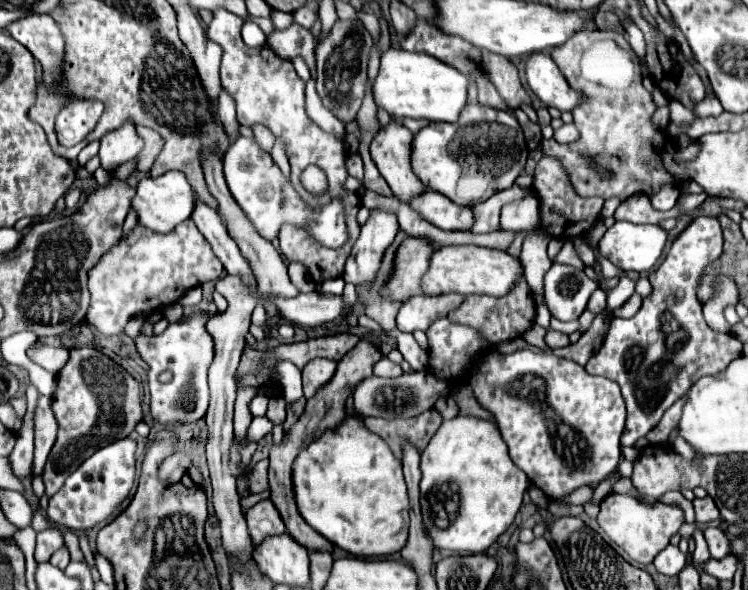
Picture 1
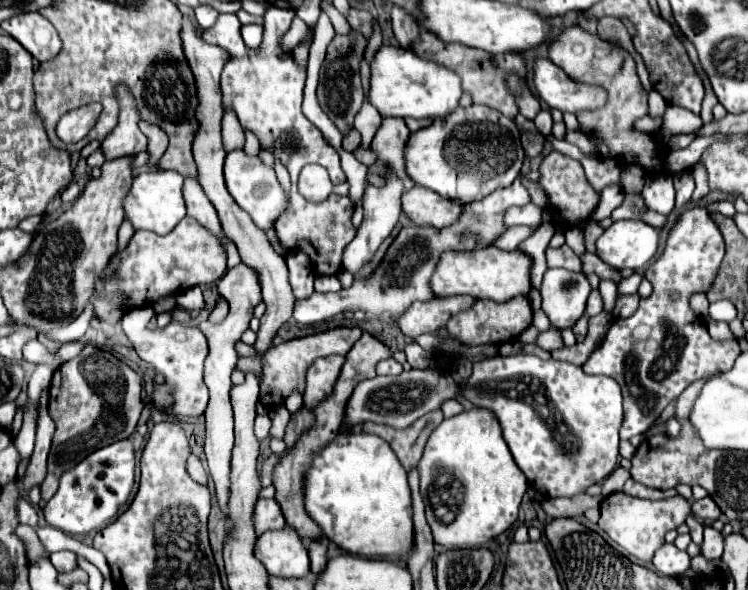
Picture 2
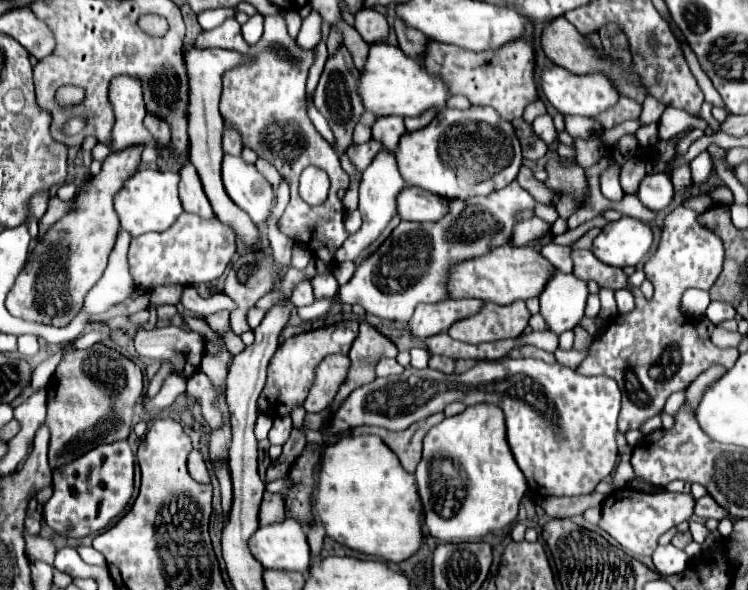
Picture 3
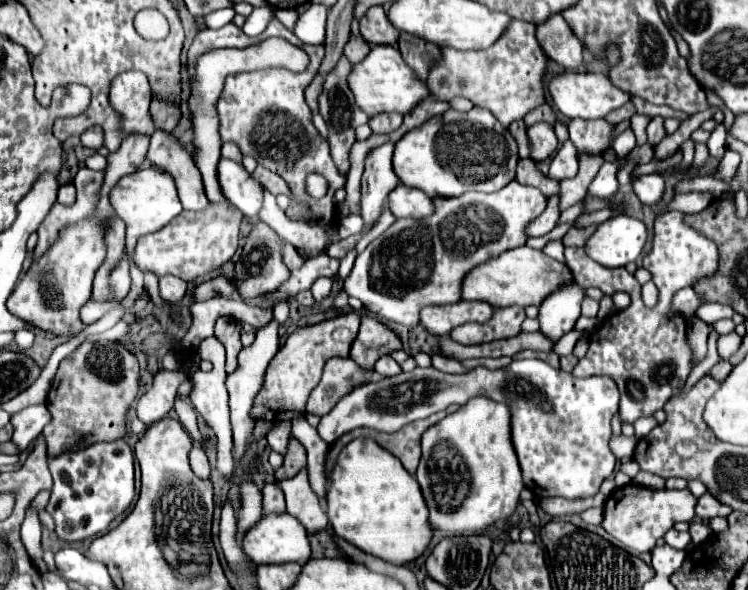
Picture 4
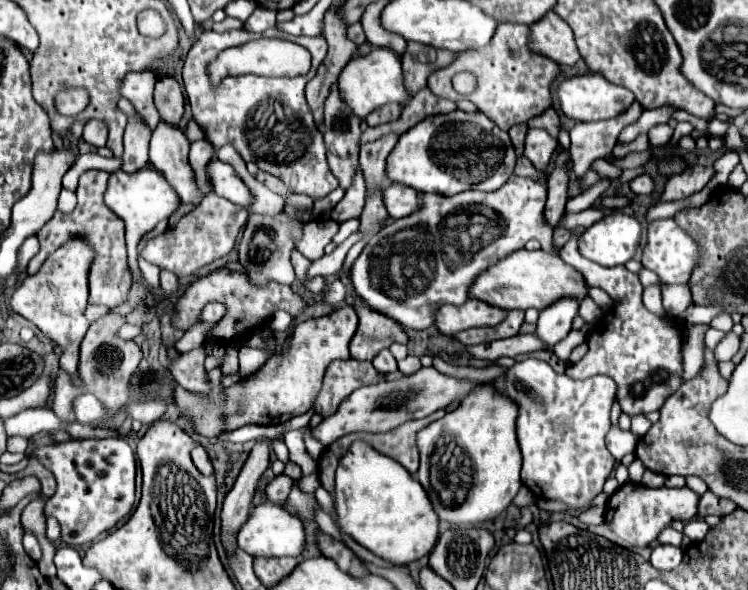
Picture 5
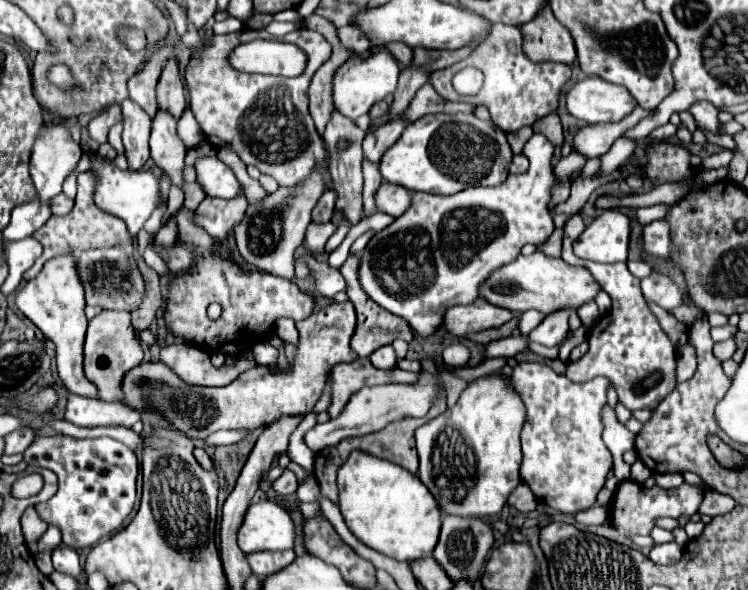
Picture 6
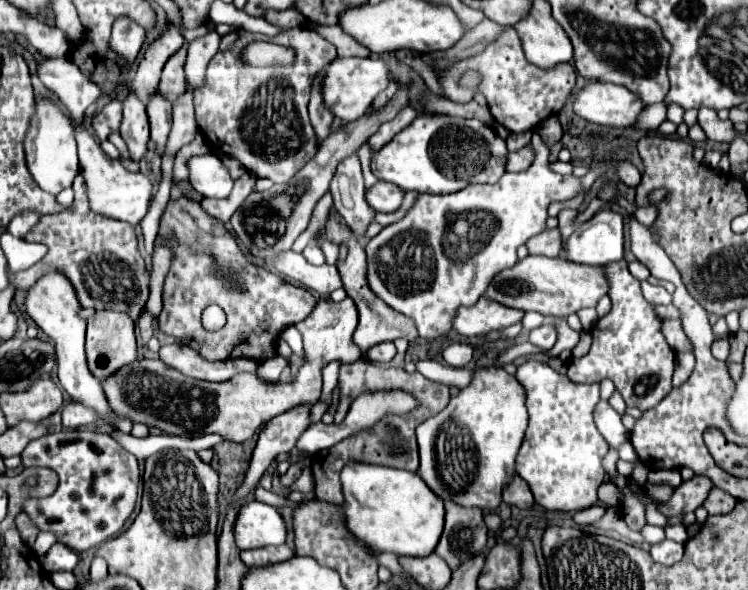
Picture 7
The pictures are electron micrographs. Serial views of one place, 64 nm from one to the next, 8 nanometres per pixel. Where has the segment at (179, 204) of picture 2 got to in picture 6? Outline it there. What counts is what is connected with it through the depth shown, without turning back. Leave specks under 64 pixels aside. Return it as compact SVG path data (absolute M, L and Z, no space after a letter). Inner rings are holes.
M94 154L92 158L92 170L98 174L98 186L96 186L96 204L118 218L122 218L128 226L128 232L132 238L138 236L138 232L144 228L146 220L152 216L156 206L160 204L160 180L150 170L120 170L110 164L110 160L104 160Z

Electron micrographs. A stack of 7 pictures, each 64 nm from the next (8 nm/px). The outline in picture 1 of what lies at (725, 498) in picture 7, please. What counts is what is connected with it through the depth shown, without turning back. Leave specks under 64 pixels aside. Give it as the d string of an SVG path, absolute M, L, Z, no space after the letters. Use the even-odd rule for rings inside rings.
M710 496L702 498L702 500L694 500L694 510L696 510L696 522L698 524L708 524L712 520L718 520L720 518L720 512L714 504L714 500L710 500Z

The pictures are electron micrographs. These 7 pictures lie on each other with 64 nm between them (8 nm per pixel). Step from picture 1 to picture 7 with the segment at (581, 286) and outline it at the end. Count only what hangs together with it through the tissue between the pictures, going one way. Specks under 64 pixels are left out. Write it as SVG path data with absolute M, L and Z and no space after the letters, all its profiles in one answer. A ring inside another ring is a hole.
M544 324L530 332L530 342L544 350L550 350L556 344L556 338L558 338L558 332L556 332L554 324Z

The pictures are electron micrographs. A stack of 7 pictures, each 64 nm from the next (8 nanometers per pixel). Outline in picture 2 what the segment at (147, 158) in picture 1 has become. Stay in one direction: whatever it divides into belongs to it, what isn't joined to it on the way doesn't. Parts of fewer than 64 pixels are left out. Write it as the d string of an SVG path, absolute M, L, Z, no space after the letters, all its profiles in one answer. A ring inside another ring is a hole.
M140 122L140 130L148 138L148 150L146 150L148 162L146 162L146 166L156 166L156 162L160 160L160 156L164 154L166 146L168 146L168 136L160 128L156 128L148 122Z

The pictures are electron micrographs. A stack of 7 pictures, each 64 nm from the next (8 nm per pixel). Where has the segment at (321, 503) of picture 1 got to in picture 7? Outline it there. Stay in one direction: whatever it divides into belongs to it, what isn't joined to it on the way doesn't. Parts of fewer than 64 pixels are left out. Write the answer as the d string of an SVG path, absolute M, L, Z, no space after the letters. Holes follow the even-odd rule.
M352 460L342 470L340 482L344 494L342 510L346 514L346 526L358 540L362 540L378 552L392 552L396 556L428 556L434 552L444 528L444 502L438 496L434 496L434 492L430 492L430 488L416 472L412 474L408 470L378 464L362 464Z

